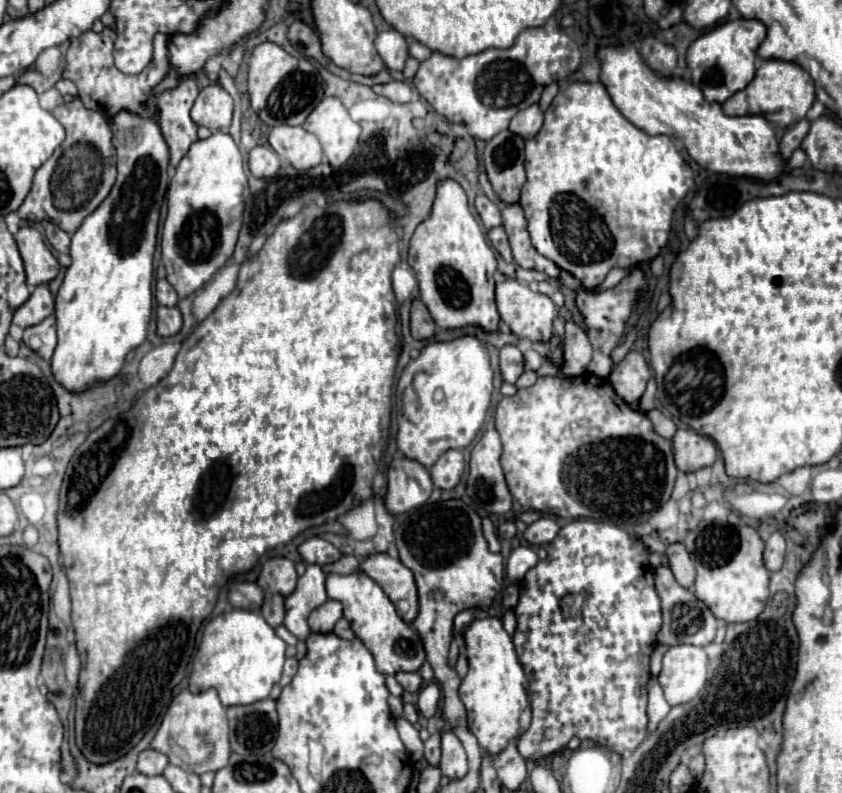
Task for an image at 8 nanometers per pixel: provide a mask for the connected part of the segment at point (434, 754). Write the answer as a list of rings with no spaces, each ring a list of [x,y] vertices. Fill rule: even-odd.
[[[442,730],[434,732],[434,734],[424,742],[424,756],[426,756],[428,764],[438,764],[438,762],[440,762],[440,738],[442,738]]]

